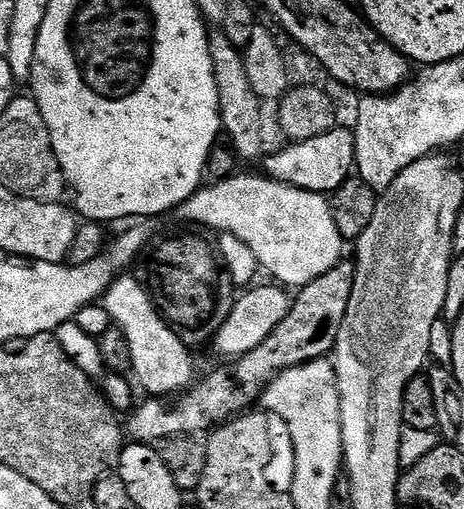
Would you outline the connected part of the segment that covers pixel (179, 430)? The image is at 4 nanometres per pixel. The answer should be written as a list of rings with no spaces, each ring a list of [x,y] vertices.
[[[342,260],[331,268],[331,272],[323,272],[323,276],[315,276],[315,280],[300,287],[283,324],[279,324],[259,348],[247,352],[232,365],[221,364],[225,366],[211,371],[202,382],[200,379],[184,391],[183,397],[177,400],[182,402],[168,406],[165,403],[168,401],[153,396],[142,406],[141,403],[134,405],[128,415],[129,422],[127,418],[128,437],[134,443],[156,444],[165,438],[197,436],[200,430],[212,431],[234,416],[246,413],[252,407],[249,405],[265,393],[266,386],[285,370],[332,355],[335,340],[339,340],[339,328],[343,328],[343,316],[347,316],[347,304],[351,304],[354,269],[352,261]]]

